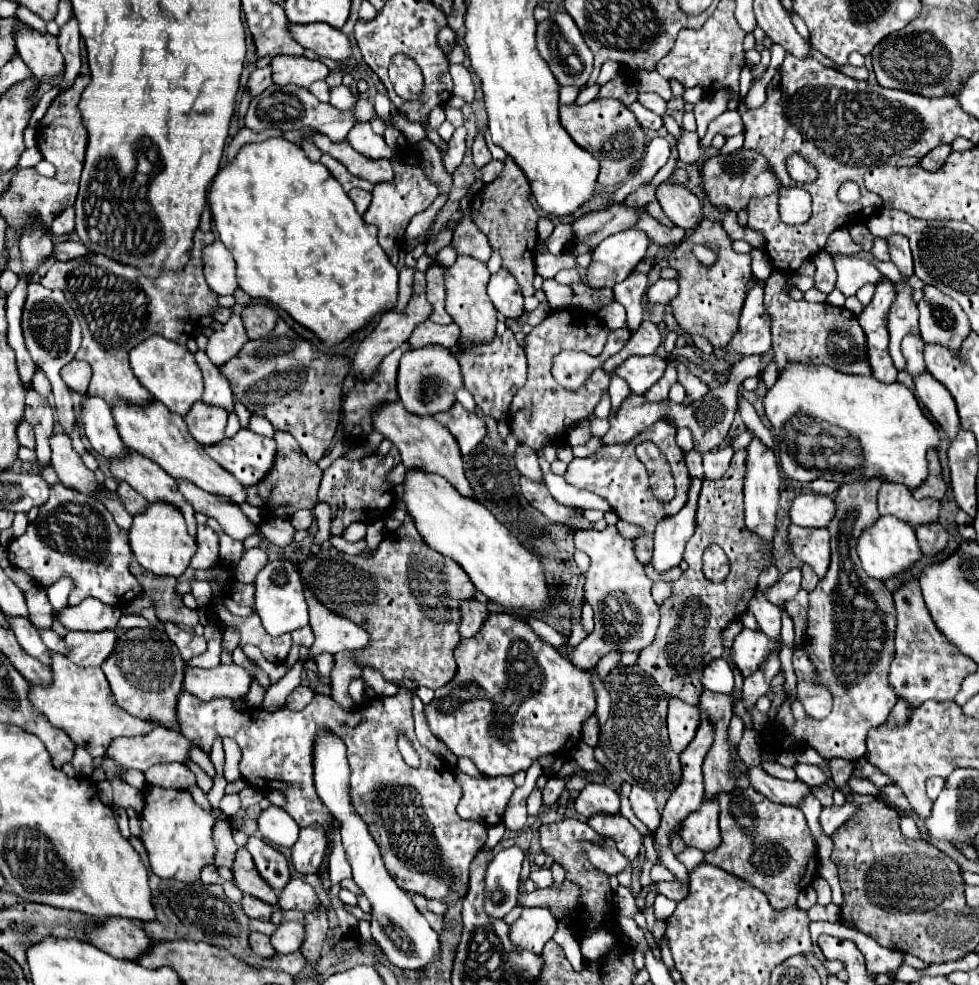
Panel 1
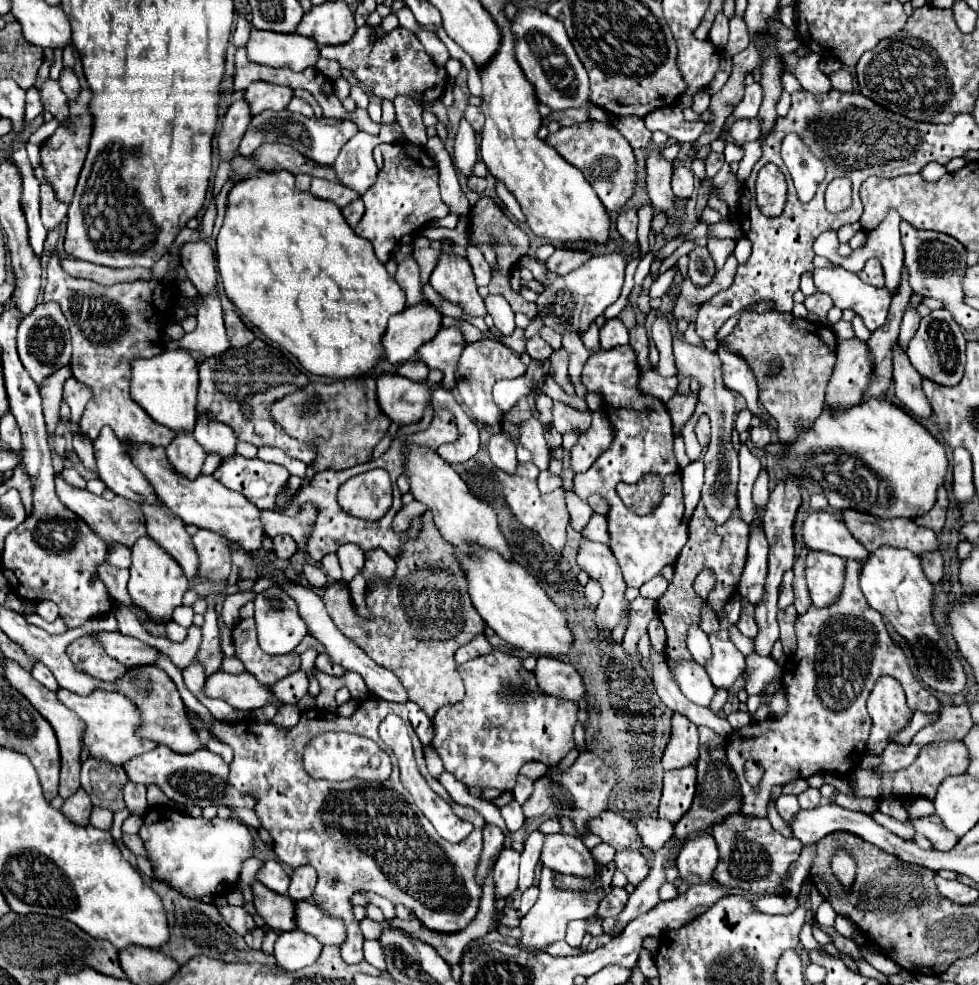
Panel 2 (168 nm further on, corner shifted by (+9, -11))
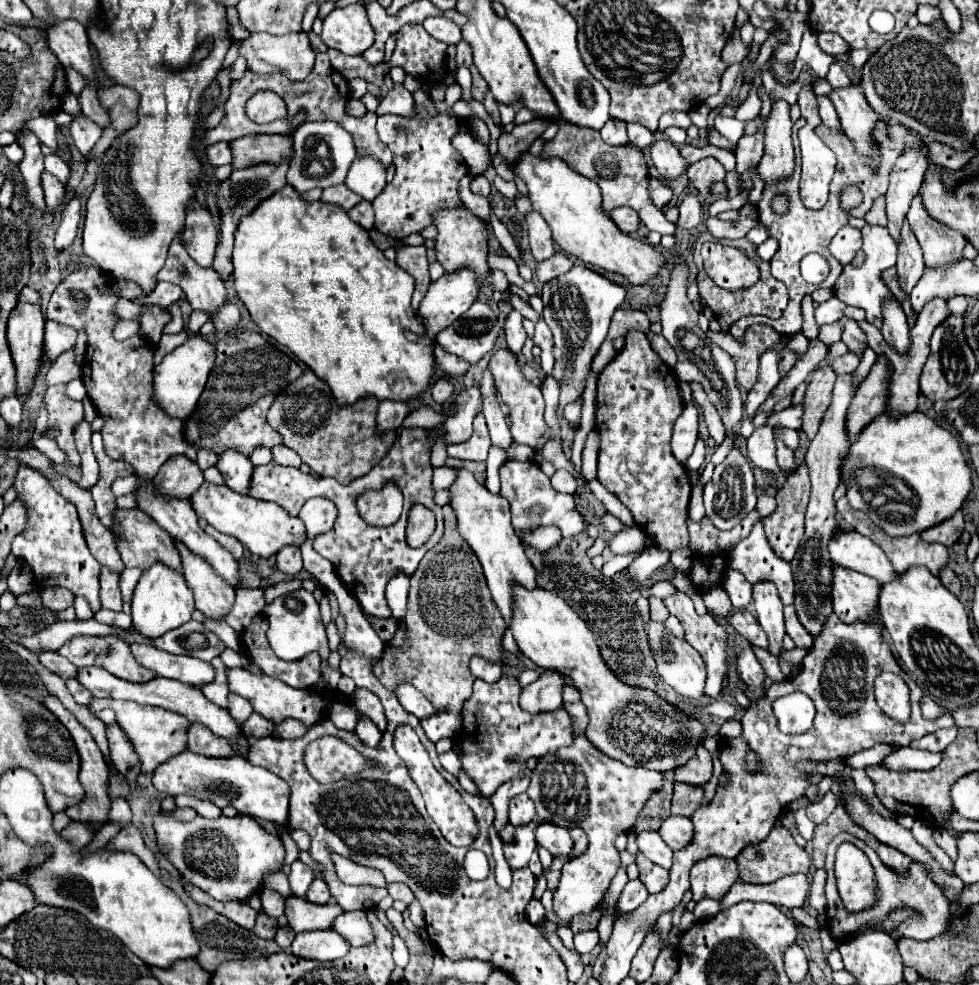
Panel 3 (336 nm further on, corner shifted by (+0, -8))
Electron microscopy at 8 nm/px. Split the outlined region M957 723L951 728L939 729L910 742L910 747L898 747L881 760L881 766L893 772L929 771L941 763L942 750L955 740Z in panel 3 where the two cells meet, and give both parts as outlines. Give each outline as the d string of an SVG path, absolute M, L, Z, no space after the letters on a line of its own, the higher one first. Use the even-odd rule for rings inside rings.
M956 723L951 728L936 730L936 732L926 734L919 740L913 740L913 742L910 742L910 747L916 750L942 753L942 750L947 748L947 745L951 744L952 740L955 740L959 729L960 727Z
M898 747L881 760L881 766L893 772L929 771L941 763L942 753Z

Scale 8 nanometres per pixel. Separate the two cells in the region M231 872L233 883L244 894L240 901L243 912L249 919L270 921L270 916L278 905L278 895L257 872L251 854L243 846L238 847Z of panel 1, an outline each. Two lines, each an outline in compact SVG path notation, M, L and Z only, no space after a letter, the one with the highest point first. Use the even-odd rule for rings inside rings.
M243 846L238 847L231 872L233 872L233 883L243 894L259 898L274 908L278 905L278 895L257 872L251 854Z
M244 894L240 905L249 919L257 919L260 921L270 921L270 916L274 911L273 905L267 904L267 902L259 900L259 898L254 898L250 894Z

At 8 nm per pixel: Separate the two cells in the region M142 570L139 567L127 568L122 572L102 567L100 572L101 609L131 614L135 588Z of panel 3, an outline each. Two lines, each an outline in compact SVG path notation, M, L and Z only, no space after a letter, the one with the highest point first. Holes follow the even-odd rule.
M102 567L100 572L101 609L122 611L122 595L120 592L120 572Z
M125 567L123 571L120 572L119 585L122 595L122 611L127 614L131 614L132 612L133 595L141 576L142 570L139 567Z

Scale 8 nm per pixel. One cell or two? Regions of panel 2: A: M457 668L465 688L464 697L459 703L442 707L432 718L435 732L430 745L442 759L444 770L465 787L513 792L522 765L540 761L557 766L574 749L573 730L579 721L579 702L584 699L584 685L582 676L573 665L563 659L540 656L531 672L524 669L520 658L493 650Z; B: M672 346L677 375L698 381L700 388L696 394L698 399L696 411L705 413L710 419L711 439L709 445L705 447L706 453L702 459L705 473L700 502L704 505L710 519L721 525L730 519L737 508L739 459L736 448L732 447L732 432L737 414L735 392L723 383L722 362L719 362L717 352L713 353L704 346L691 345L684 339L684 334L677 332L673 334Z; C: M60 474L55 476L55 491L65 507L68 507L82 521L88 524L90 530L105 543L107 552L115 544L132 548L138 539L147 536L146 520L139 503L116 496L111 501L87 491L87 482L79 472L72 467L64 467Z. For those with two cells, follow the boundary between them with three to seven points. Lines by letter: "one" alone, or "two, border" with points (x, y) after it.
A: two, border (533, 672), (536, 684), (542, 692), (550, 696), (569, 699), (578, 704)
B: one
C: two, border (60, 474), (69, 484), (86, 490)

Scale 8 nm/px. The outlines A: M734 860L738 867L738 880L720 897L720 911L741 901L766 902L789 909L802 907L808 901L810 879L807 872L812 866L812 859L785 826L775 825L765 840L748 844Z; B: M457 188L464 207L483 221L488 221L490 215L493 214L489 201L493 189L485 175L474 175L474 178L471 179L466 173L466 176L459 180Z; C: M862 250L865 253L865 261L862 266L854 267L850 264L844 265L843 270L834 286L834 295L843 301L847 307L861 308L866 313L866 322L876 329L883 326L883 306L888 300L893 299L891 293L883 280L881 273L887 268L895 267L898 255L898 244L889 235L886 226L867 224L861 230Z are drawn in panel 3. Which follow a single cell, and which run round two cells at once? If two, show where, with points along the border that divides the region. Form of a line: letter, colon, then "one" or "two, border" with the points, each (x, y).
A: two, border (806, 874), (801, 872), (788, 873), (769, 883), (751, 883), (738, 879)
B: two, border (472, 179), (469, 183), (469, 189), (473, 193), (488, 197)
C: one

